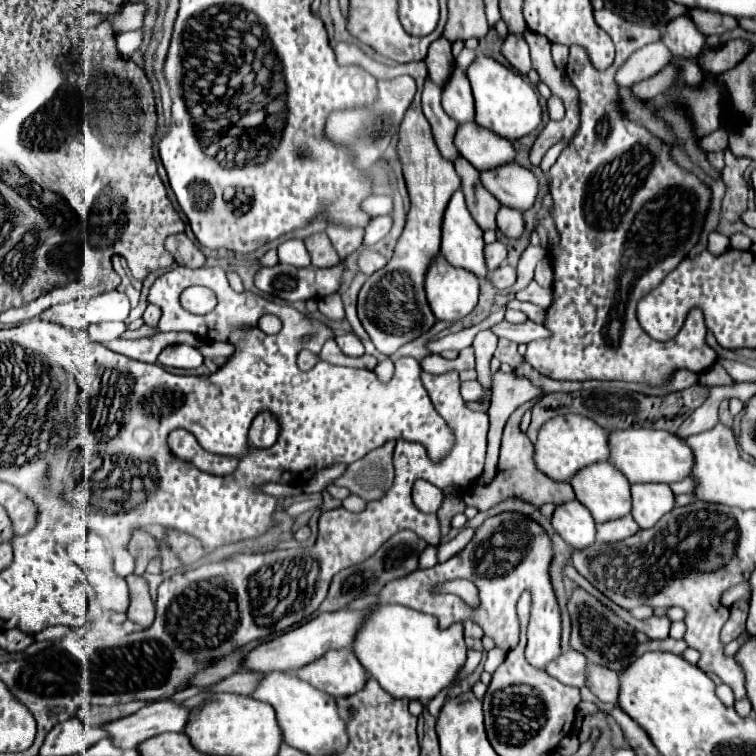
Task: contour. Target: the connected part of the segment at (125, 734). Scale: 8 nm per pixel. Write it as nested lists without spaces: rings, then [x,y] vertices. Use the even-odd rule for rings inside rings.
[[[160,700],[140,708],[136,714],[106,722],[102,728],[108,732],[114,746],[126,750],[136,748],[146,738],[162,732],[182,732],[188,714],[188,708],[182,708],[170,700]]]

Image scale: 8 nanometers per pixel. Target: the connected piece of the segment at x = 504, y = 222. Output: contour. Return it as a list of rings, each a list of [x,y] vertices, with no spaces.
[[[502,206],[496,214],[496,224],[498,224],[498,230],[504,232],[504,236],[508,238],[518,238],[524,230],[524,220],[522,220],[522,214],[518,210],[512,210],[508,206]]]

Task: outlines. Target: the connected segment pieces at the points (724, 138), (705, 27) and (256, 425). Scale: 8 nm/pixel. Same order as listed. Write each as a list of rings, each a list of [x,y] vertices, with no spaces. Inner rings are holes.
[[[718,130],[714,134],[708,134],[700,140],[700,150],[704,154],[710,154],[710,152],[720,152],[720,150],[726,150],[728,148],[728,134],[724,130]]]
[[[692,8],[688,12],[688,16],[692,18],[692,22],[696,24],[696,28],[704,34],[704,36],[714,36],[714,34],[724,34],[732,28],[738,26],[738,20],[732,16],[724,16],[718,12],[708,12],[708,10],[700,10],[700,8]]]
[[[260,412],[260,416],[254,418],[248,434],[248,444],[252,448],[270,448],[278,438],[278,422],[266,414]]]

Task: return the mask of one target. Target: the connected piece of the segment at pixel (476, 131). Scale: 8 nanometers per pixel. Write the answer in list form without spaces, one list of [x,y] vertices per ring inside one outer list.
[[[476,122],[458,124],[458,130],[454,134],[454,146],[476,170],[496,168],[500,164],[512,162],[516,156],[514,146],[506,138],[496,136]]]

